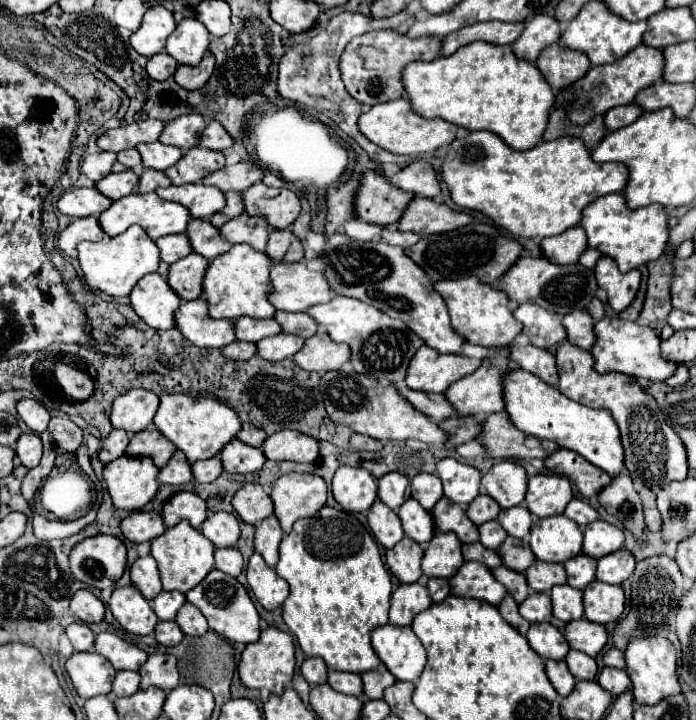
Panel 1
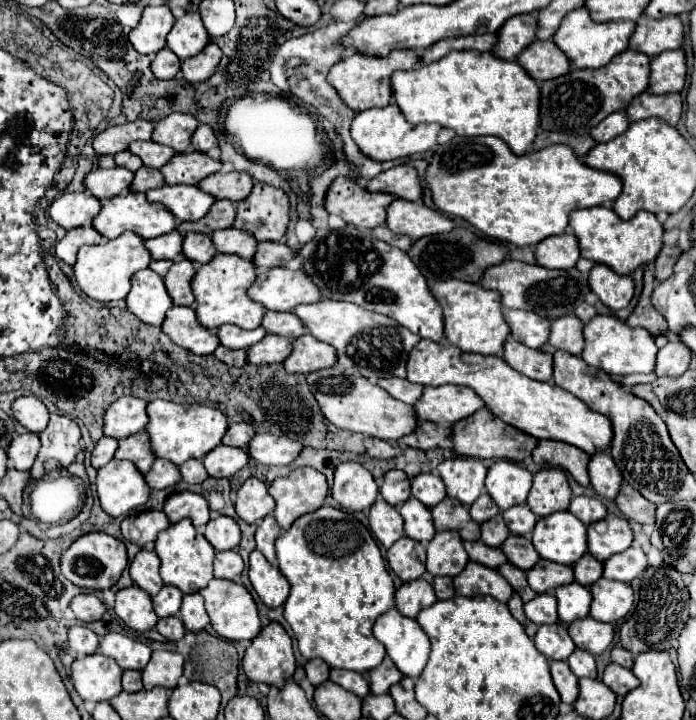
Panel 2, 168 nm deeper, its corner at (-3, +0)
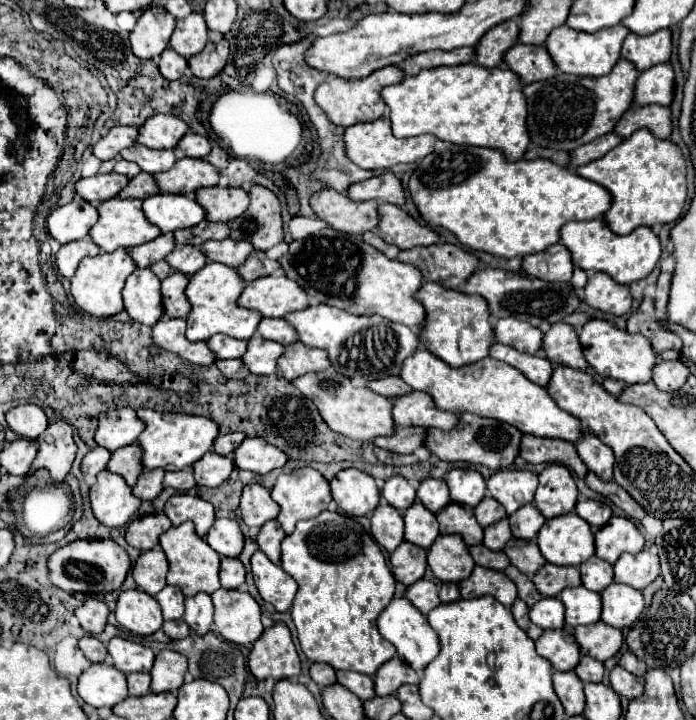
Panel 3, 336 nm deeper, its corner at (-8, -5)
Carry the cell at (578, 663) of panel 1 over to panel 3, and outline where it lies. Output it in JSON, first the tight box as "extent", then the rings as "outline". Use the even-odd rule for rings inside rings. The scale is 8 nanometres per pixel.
{"extent":[574,655,604,683],"outline":[[[584,655],[584,657],[580,657],[580,663],[574,671],[584,683],[600,683],[602,675],[604,675],[604,665],[600,661]]]}

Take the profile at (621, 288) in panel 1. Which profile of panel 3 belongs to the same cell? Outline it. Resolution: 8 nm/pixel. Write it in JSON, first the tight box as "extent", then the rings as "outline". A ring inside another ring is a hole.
{"extent":[586,273,632,315],"outline":[[[594,273],[586,283],[586,303],[594,309],[612,315],[624,315],[630,311],[632,295],[626,285],[616,285],[606,273]]]}

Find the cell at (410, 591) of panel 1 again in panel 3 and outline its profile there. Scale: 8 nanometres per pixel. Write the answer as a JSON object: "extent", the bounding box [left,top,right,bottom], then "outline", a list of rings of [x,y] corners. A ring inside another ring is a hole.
{"extent":[404,579,440,613],"outline":[[[420,579],[416,581],[414,585],[410,585],[406,589],[406,595],[404,595],[408,601],[412,601],[412,605],[420,611],[420,613],[428,613],[432,611],[434,607],[440,605],[440,599],[438,599],[438,587],[432,583],[432,581],[426,581],[426,579]]]}

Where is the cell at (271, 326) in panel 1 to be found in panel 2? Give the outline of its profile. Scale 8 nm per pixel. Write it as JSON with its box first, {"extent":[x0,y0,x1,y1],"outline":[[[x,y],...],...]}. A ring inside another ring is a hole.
{"extent":[215,324,267,350],"outline":[[[223,324],[215,330],[221,346],[227,346],[231,350],[237,350],[237,348],[249,348],[251,344],[259,342],[267,332],[259,326],[255,330],[243,330],[243,328],[237,328],[233,324]]]}

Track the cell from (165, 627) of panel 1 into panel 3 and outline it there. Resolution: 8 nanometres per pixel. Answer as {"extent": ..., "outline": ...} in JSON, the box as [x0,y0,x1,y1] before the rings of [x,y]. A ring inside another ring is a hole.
{"extent":[164,619,190,639],"outline":[[[178,619],[178,621],[164,621],[164,633],[170,637],[170,639],[184,639],[184,637],[188,637],[188,633],[190,633],[190,629],[188,629],[188,625],[182,621],[182,619]]]}

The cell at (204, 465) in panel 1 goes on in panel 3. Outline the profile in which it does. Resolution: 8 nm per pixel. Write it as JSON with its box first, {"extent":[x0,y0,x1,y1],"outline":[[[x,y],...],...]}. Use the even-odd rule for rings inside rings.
{"extent":[164,469,196,491],"outline":[[[180,469],[180,471],[166,473],[164,485],[172,487],[176,491],[190,491],[192,487],[196,487],[196,479],[194,479],[192,469]]]}

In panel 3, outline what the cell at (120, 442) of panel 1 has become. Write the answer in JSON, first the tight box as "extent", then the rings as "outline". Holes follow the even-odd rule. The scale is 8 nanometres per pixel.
{"extent":[82,447,112,477],"outline":[[[96,447],[96,449],[92,449],[92,451],[84,457],[84,461],[82,461],[82,471],[84,471],[88,477],[96,477],[100,471],[106,469],[110,457],[112,457],[112,453],[110,453],[108,449]]]}

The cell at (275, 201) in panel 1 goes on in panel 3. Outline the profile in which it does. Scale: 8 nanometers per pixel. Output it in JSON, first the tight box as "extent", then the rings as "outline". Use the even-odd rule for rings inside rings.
{"extent":[230,185,284,251],"outline":[[[252,185],[248,193],[250,207],[230,223],[230,237],[246,239],[254,245],[254,249],[268,251],[284,239],[280,201],[270,189],[262,185]]]}

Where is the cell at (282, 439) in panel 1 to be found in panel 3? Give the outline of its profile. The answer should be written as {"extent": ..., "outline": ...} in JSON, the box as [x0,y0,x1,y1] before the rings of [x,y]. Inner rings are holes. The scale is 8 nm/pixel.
{"extent":[234,437,288,475],"outline":[[[256,437],[256,439],[244,439],[244,443],[240,443],[240,447],[236,449],[234,463],[240,469],[266,475],[276,467],[284,467],[288,463],[288,457],[282,449]]]}

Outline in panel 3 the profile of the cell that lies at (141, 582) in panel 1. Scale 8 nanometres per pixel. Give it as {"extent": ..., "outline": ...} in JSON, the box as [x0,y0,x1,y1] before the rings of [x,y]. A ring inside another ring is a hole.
{"extent":[132,547,168,595],"outline":[[[158,547],[152,551],[144,551],[132,569],[134,581],[148,595],[156,595],[166,587],[166,573],[168,573],[168,561],[164,551]]]}

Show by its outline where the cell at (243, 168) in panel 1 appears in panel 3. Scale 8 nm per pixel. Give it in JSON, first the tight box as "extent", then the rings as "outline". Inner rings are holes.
{"extent":[196,187,250,221],"outline":[[[202,187],[196,191],[196,201],[206,209],[208,221],[232,221],[250,205],[250,195],[242,187]]]}

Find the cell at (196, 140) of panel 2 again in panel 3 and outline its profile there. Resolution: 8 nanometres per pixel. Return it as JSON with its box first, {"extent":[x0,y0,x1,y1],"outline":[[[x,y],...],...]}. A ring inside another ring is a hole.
{"extent":[178,133,212,159],"outline":[[[188,133],[188,135],[182,137],[178,149],[186,157],[200,157],[202,159],[202,157],[206,157],[210,153],[212,147],[210,147],[210,143],[208,143],[206,137],[196,135],[196,133]]]}

